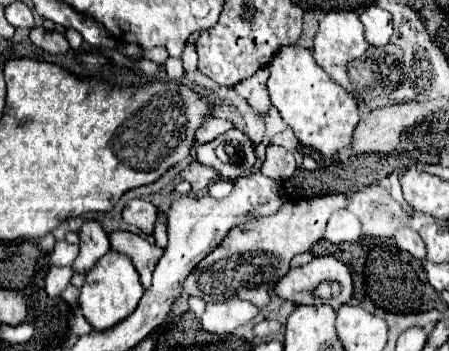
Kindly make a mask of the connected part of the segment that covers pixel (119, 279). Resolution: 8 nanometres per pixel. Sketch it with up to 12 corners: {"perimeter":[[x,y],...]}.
{"perimeter":[[109,250],[79,296],[83,316],[103,332],[139,304],[137,270]]}

